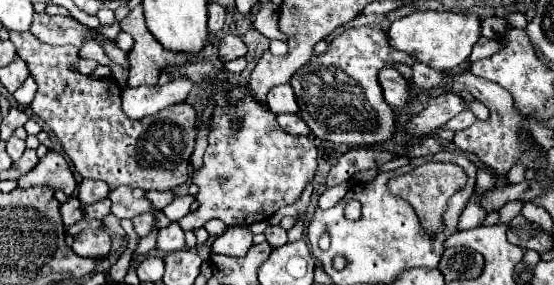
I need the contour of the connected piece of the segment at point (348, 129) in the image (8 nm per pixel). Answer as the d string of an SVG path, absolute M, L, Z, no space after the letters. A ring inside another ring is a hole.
M360 26L342 32L330 42L330 48L310 58L290 80L300 116L310 132L320 140L336 144L374 144L386 142L394 134L394 112L384 102L378 86L378 70L388 62L404 62L412 66L416 60L400 50L390 50L386 32L378 26Z

